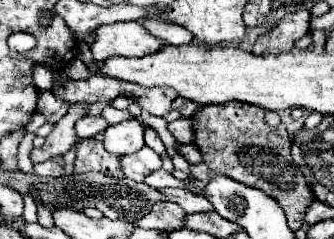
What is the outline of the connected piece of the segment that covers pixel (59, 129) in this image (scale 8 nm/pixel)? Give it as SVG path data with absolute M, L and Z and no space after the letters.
M70 105L68 113L54 125L52 133L46 137L46 143L42 149L32 149L30 151L30 159L32 163L42 163L46 159L54 159L54 157L62 157L76 141L76 121L86 117L90 111L88 105Z

